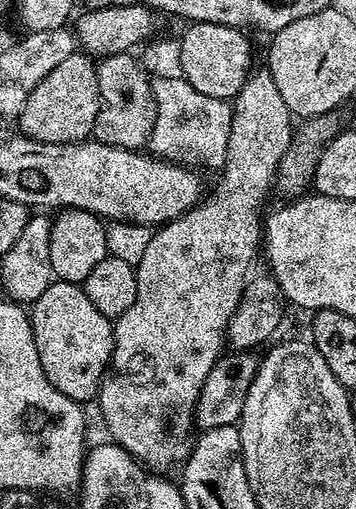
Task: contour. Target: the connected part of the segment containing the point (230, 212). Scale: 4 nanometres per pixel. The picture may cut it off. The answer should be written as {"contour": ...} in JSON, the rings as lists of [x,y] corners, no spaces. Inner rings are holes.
{"contour":[[[255,67],[241,91],[233,98],[233,108],[231,110],[231,126],[229,127],[229,143],[225,151],[225,163],[221,170],[223,178],[219,181],[219,186],[215,189],[212,197],[204,196],[198,205],[182,213],[177,219],[168,221],[165,225],[160,225],[154,230],[149,239],[149,247],[145,247],[145,255],[137,259],[135,265],[135,274],[137,275],[137,299],[133,299],[133,307],[125,311],[125,315],[114,318],[115,326],[115,350],[111,352],[111,363],[104,376],[103,382],[99,384],[99,413],[103,416],[103,425],[107,428],[107,433],[114,444],[119,445],[129,456],[134,457],[144,469],[156,474],[170,474],[170,469],[178,470],[191,456],[193,448],[193,434],[196,432],[195,408],[201,395],[201,387],[205,379],[209,379],[209,371],[217,363],[219,357],[225,352],[225,342],[227,340],[227,325],[230,319],[238,310],[239,301],[243,297],[243,289],[249,280],[249,274],[252,272],[251,264],[255,261],[255,252],[261,249],[261,213],[259,217],[259,208],[263,205],[263,200],[267,197],[267,191],[272,190],[275,174],[278,171],[278,165],[291,145],[293,136],[293,114],[289,107],[285,107],[285,99],[281,99],[281,91],[277,91],[277,83],[273,83],[273,75],[266,67]]]}

